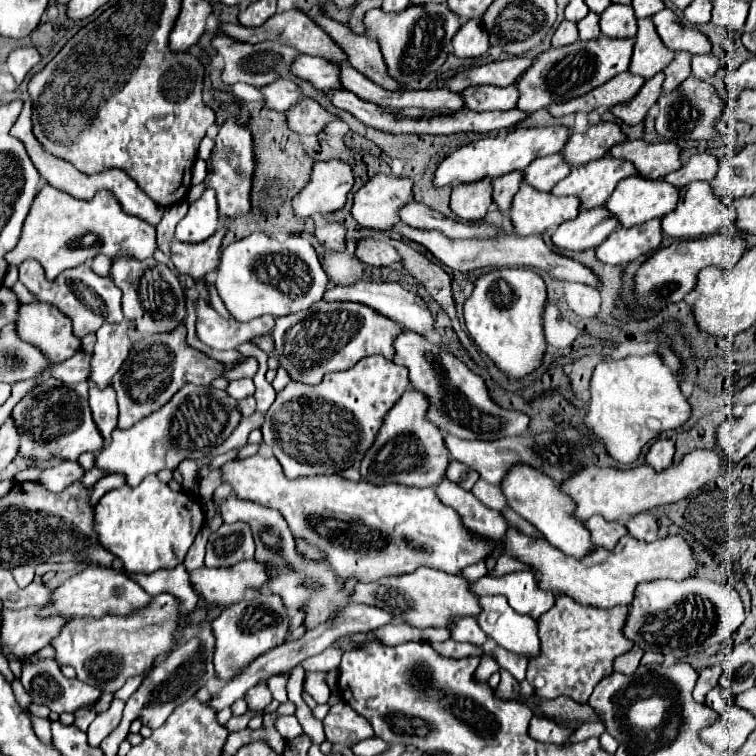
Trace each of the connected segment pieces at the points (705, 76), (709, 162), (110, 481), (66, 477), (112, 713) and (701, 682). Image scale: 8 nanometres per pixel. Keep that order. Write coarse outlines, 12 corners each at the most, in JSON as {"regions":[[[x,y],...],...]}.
{"regions":[[[697,54],[691,60],[691,74],[709,80],[721,68],[713,54]],[[695,154],[665,176],[677,188],[711,180],[719,170],[713,154]],[[109,474],[95,484],[91,504],[105,492],[121,488],[125,482],[119,474]],[[61,462],[45,468],[39,482],[61,492],[79,480],[85,470],[79,462]],[[113,700],[109,710],[97,714],[89,726],[89,744],[101,740],[119,726],[125,702]],[[721,666],[699,672],[693,698],[705,702],[707,692],[717,686]]]}

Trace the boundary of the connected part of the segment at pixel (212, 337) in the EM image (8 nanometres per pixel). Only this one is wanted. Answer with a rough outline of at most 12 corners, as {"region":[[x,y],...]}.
{"region":[[197,300],[197,336],[215,350],[269,332],[273,316],[225,320]]}

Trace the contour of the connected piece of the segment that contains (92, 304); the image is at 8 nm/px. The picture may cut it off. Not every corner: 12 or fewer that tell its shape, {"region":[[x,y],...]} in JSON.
{"region":[[35,260],[19,280],[83,338],[121,322],[121,290],[87,264],[47,280]]}

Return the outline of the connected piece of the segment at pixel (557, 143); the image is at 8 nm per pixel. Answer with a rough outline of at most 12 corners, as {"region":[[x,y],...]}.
{"region":[[569,126],[513,128],[449,154],[435,186],[497,178],[557,154]]}

